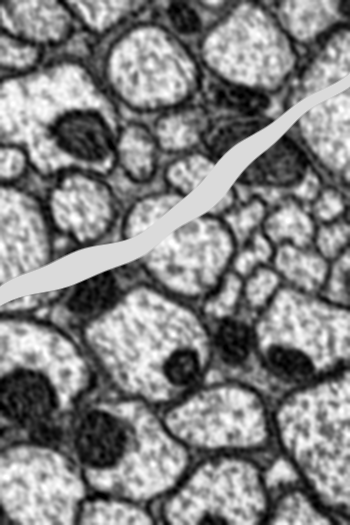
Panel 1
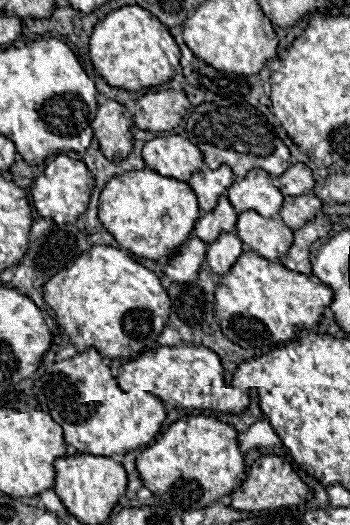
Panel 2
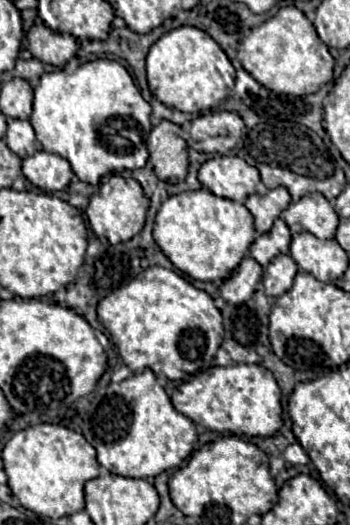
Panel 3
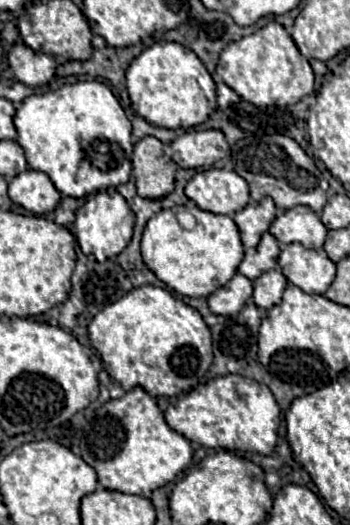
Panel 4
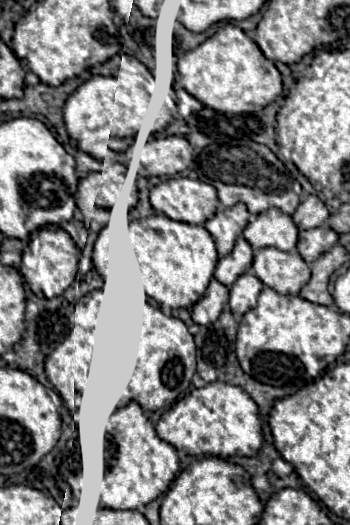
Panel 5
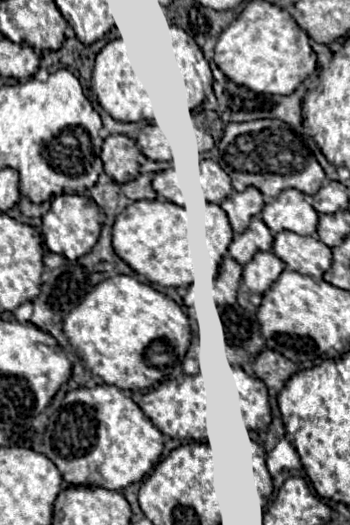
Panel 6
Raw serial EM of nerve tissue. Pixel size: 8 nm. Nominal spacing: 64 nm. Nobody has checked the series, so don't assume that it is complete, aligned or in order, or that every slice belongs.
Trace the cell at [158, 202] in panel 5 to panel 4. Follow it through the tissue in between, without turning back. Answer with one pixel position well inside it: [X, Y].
[225, 192]

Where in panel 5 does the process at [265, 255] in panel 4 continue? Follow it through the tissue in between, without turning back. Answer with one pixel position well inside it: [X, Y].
[231, 266]

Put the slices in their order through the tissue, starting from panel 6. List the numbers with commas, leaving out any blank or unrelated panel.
6, 1, 2, 3, 5, 4

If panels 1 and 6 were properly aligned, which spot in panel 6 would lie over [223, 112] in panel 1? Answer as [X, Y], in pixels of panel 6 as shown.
[235, 118]

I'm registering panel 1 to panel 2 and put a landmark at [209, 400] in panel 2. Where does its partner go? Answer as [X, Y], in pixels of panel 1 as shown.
[233, 440]

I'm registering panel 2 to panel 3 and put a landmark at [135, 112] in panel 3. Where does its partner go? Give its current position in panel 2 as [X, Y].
[80, 92]

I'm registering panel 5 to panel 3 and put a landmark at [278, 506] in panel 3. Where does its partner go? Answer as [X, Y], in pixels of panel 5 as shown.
[265, 522]

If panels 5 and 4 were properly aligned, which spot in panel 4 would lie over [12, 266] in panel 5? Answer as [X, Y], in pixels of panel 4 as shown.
[65, 226]

